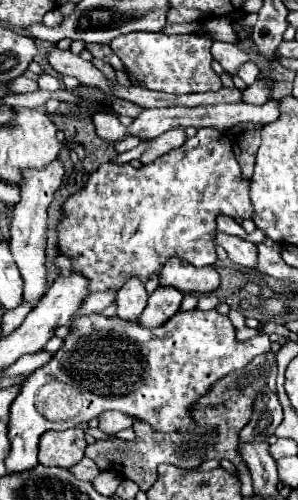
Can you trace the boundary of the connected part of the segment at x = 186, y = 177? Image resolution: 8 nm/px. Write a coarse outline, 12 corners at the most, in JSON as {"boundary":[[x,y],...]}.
{"boundary":[[198,130],[148,166],[102,164],[62,206],[88,292],[216,262],[250,218],[230,140]]}

